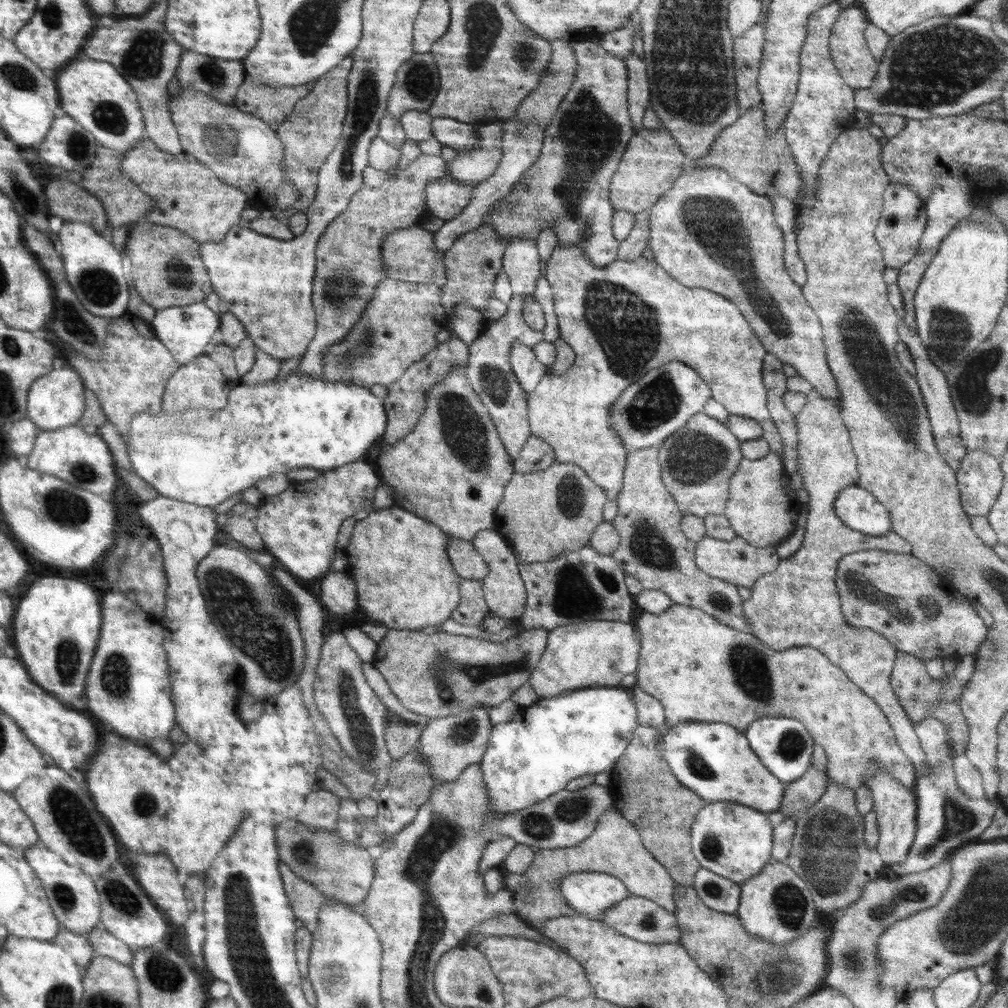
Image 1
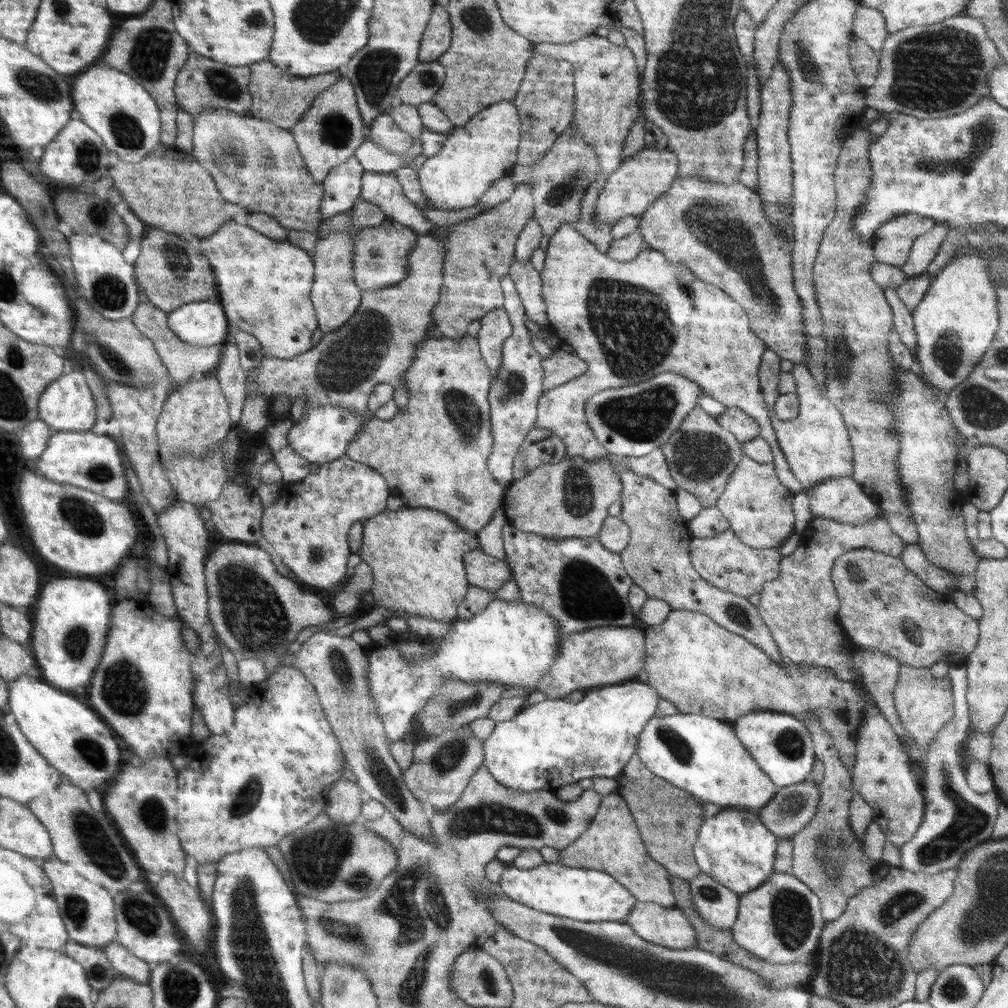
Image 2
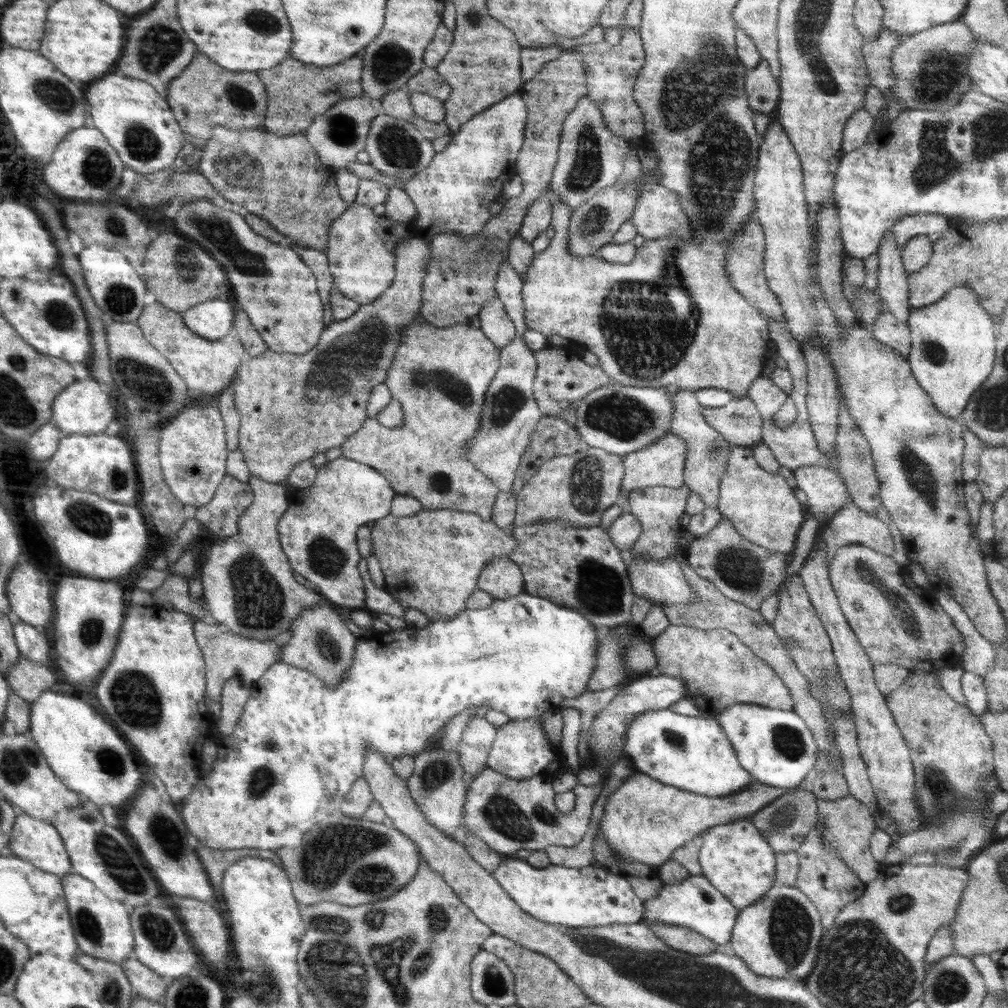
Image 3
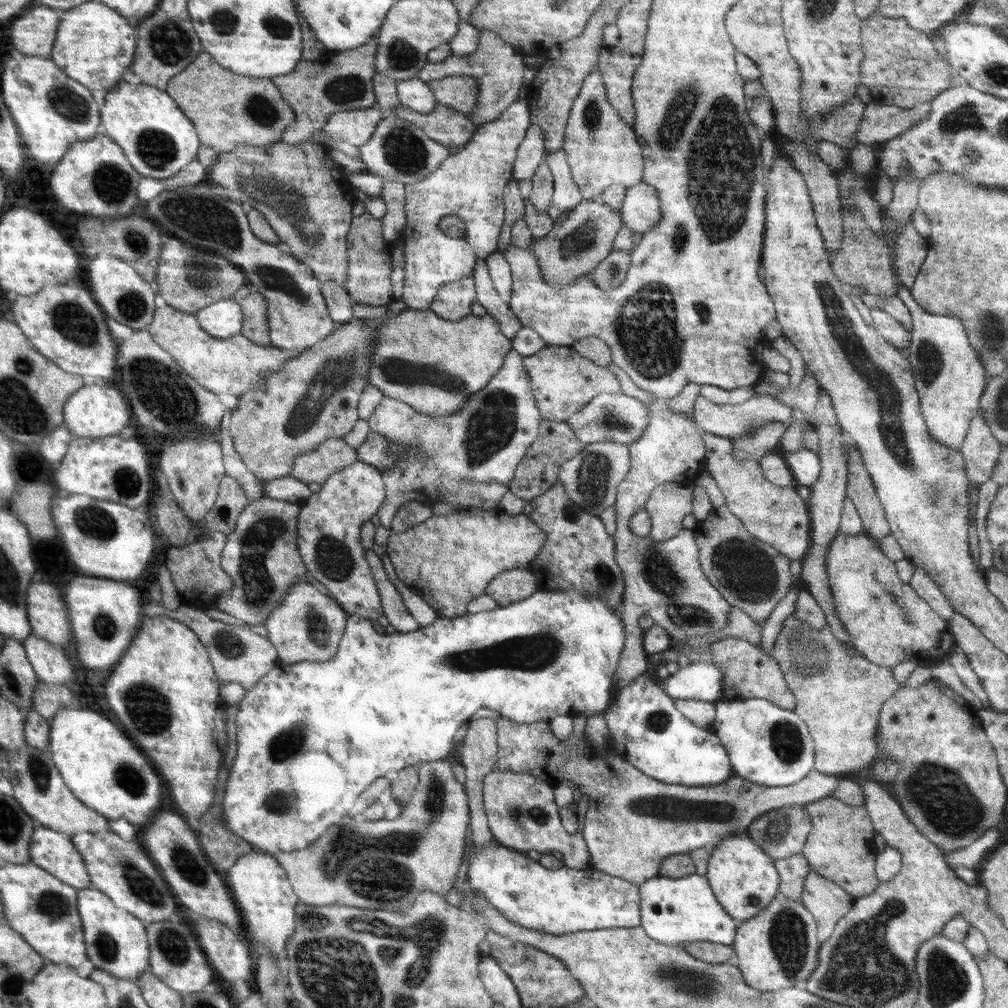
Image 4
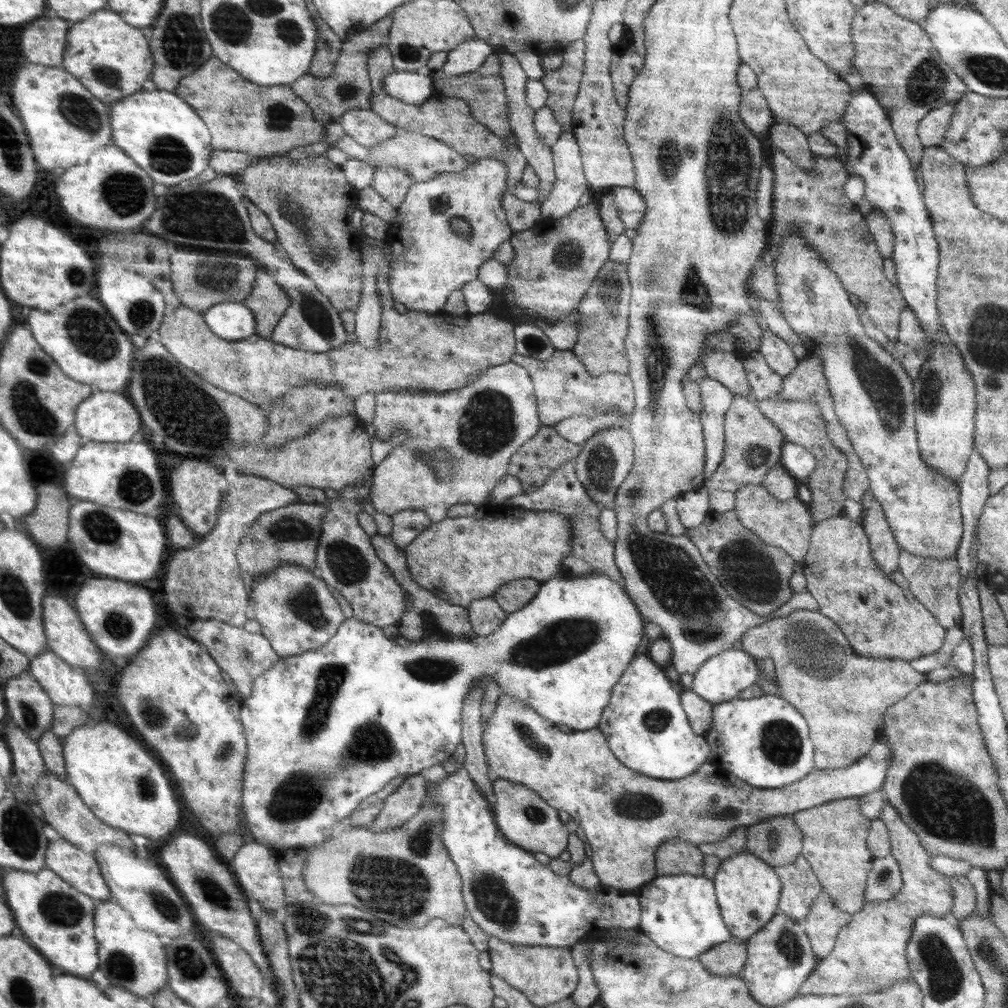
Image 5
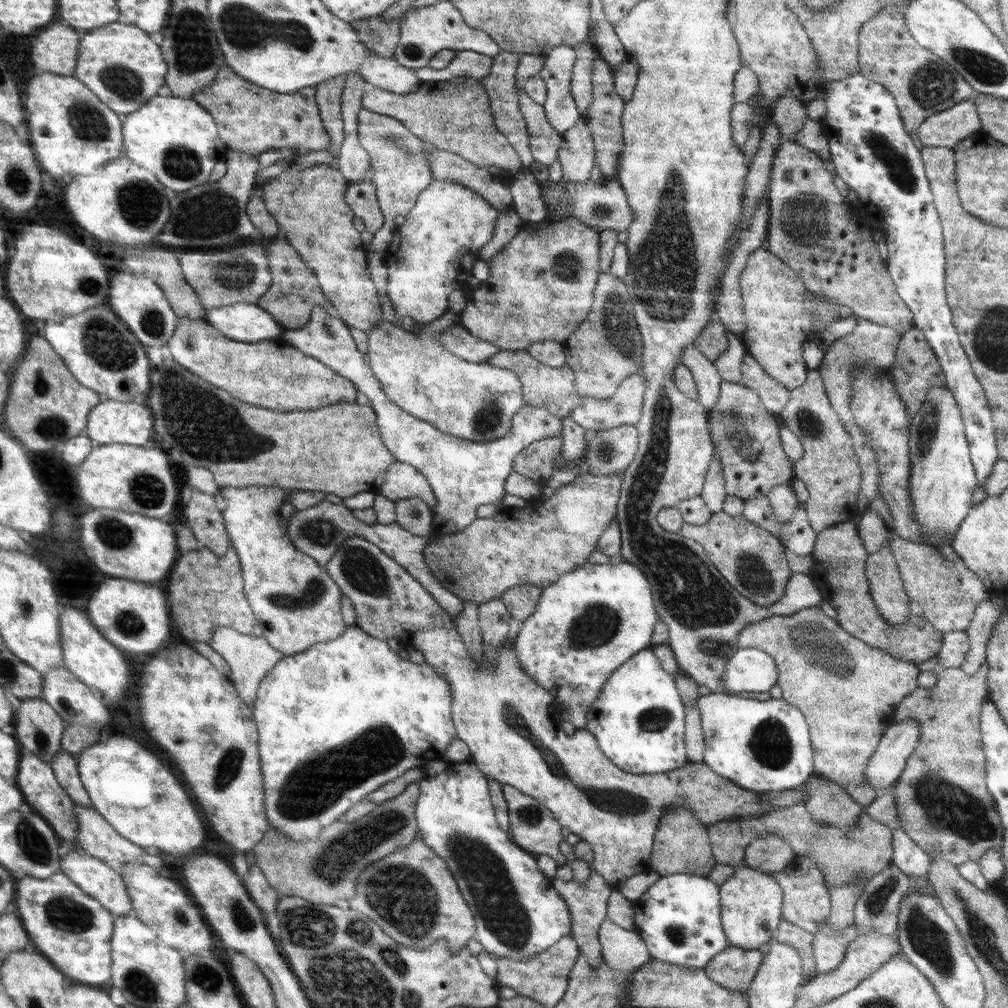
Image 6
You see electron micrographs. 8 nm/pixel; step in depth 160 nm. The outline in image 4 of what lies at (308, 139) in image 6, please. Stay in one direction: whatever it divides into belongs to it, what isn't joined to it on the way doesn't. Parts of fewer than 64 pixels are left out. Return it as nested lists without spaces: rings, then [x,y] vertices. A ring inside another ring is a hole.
[[[200,51],[196,60],[173,76],[165,91],[194,123],[201,144],[205,144],[220,152],[232,152],[237,143],[252,146],[269,146],[280,142],[283,132],[295,121],[293,108],[282,98],[278,87],[266,78],[251,78],[234,74],[231,70],[220,66],[206,51]],[[393,113],[384,115],[370,140],[359,146],[359,149],[360,159],[365,164],[367,172],[382,177],[386,181],[396,180],[405,185],[424,181],[426,176],[436,170],[452,153],[443,144],[428,137],[421,128]]]

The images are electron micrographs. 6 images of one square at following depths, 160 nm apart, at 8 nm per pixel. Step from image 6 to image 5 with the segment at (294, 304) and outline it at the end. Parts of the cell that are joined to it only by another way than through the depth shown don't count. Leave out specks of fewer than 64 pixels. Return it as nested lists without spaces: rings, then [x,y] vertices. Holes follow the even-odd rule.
[[[259,271],[252,292],[243,303],[254,313],[256,336],[270,339],[291,300],[272,273]]]

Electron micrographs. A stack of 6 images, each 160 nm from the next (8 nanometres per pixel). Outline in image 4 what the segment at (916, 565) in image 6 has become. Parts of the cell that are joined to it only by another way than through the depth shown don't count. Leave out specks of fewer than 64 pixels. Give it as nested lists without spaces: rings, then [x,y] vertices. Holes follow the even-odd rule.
[[[915,566],[914,574],[910,578],[909,585],[917,592],[917,595],[925,600],[932,610],[936,611],[946,622],[950,622],[955,615],[955,608],[949,598],[944,596],[939,584],[934,582],[930,575],[921,568]]]

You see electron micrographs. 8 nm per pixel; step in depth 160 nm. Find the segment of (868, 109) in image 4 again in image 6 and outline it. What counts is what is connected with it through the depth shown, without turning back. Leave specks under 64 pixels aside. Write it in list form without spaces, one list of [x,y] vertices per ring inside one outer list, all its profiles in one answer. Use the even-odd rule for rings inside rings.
[[[969,100],[929,116],[917,128],[920,142],[926,146],[953,146],[967,136],[981,131],[975,103]]]

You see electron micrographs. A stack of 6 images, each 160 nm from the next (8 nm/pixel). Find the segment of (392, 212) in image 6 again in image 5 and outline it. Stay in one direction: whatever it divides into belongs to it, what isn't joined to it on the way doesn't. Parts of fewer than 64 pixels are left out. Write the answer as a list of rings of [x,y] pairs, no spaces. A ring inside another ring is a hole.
[[[352,109],[345,112],[338,121],[346,135],[351,136],[366,148],[388,140],[397,131],[392,123],[386,122],[370,109]],[[380,167],[377,170],[377,179],[371,187],[382,196],[382,199],[398,209],[404,203],[404,198],[413,182],[413,178],[401,168]]]

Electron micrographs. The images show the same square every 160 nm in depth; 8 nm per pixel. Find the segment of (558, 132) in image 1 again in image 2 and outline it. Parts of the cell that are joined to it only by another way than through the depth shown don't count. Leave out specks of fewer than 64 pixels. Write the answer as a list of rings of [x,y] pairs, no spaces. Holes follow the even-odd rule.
[[[586,35],[568,44],[540,43],[533,46],[535,54],[543,54],[570,62],[575,76],[575,111],[571,126],[575,131],[580,131],[586,144],[589,144],[597,154],[599,174],[589,184],[580,203],[580,217],[572,226],[580,236],[588,239],[602,254],[608,252],[608,247],[613,241],[610,225],[596,225],[594,213],[598,195],[604,190],[604,185],[623,161],[622,149],[625,138],[631,131],[632,125],[639,117],[639,70],[637,69],[634,53],[626,46],[618,47],[607,44],[601,37]]]

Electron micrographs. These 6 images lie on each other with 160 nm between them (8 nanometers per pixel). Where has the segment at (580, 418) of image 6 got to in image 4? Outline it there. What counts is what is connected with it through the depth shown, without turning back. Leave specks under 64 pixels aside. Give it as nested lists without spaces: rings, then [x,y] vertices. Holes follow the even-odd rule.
[[[546,345],[532,356],[522,358],[524,369],[530,377],[534,394],[542,419],[562,422],[571,414],[584,408],[597,394],[623,392],[620,381],[608,369],[595,365],[584,358],[574,346]]]

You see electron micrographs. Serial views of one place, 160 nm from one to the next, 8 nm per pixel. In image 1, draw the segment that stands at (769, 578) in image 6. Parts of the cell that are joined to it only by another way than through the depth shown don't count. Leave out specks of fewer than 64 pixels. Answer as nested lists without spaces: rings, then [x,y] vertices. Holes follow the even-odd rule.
[[[736,535],[731,541],[720,540],[711,536],[704,536],[695,543],[695,563],[702,572],[720,578],[734,585],[751,589],[755,582],[764,574],[777,569],[781,558],[775,546],[756,547]]]

